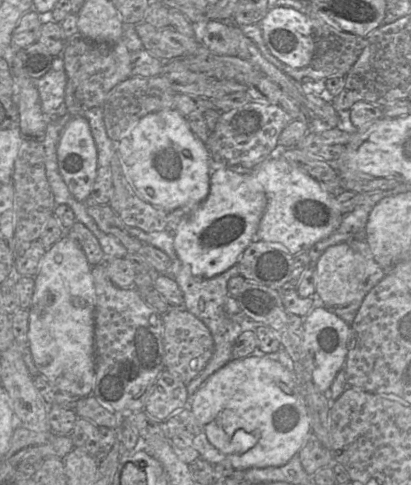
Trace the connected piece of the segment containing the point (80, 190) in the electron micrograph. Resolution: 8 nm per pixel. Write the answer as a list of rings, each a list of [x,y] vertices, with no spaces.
[[[83,115],[71,116],[57,148],[59,172],[79,202],[90,197],[98,170],[97,148],[89,123]]]

